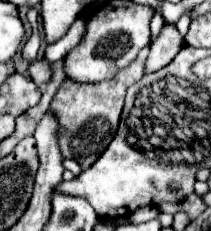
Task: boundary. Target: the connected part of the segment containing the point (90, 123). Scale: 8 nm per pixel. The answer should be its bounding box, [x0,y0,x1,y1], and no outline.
[50,48,148,168]

